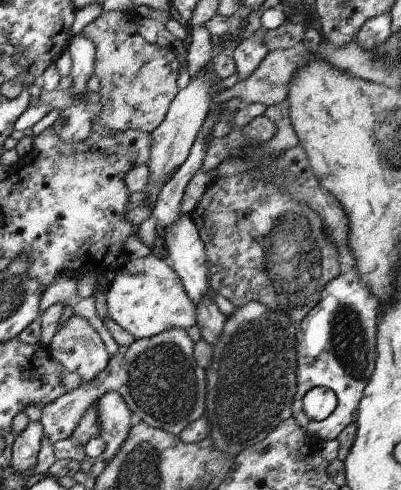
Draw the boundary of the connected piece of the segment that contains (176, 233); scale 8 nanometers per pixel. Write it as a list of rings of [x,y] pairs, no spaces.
[[[180,213],[179,219],[167,226],[165,230],[159,229],[165,242],[165,249],[168,252],[168,262],[181,278],[186,294],[198,308],[200,299],[204,295],[210,294],[207,279],[207,262],[205,257],[204,243],[199,235],[199,228],[194,224],[191,215]]]

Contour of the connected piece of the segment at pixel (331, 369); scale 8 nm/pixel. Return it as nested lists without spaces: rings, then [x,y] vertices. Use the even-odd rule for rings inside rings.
[[[354,268],[329,280],[322,298],[298,324],[297,332],[297,394],[293,417],[321,442],[334,440],[358,419],[359,404],[364,390],[375,372],[378,358],[378,300],[362,282]],[[314,387],[330,388],[336,393],[334,412],[323,421],[310,420],[302,408],[306,392]]]

